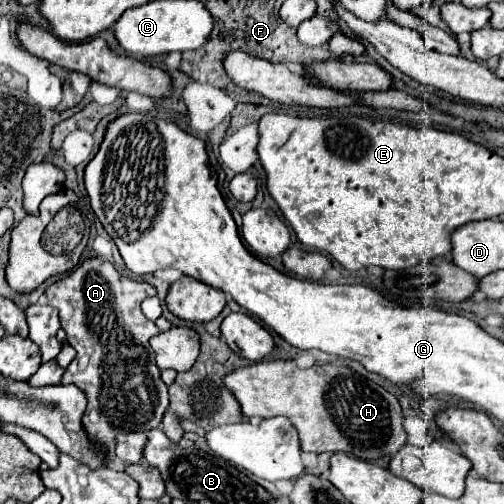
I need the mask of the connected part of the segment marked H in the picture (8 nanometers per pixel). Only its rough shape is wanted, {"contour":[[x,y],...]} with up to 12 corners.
{"contour":[[269,359],[227,373],[245,417],[303,451],[375,461],[407,441],[399,401],[351,367]]}

